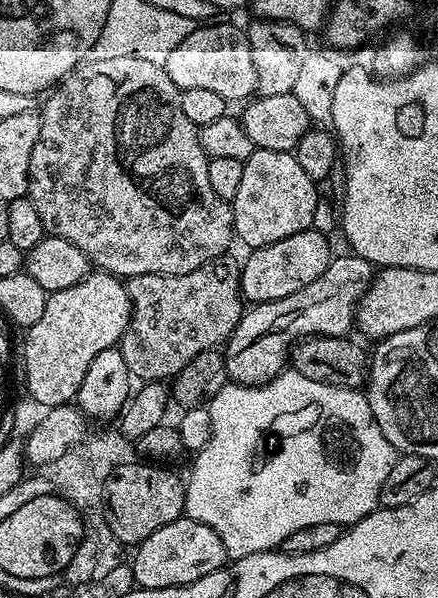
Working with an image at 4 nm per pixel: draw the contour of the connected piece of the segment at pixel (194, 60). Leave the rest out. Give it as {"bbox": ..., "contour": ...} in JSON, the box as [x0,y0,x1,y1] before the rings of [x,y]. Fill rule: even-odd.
{"bbox":[162,23,258,101],"contour":[[[220,23],[217,27],[204,26],[208,25],[197,26],[196,31],[190,33],[190,37],[186,37],[186,41],[182,41],[182,45],[178,45],[178,49],[174,49],[174,53],[170,53],[170,57],[166,57],[162,66],[166,69],[170,81],[174,81],[174,85],[181,91],[211,89],[212,92],[219,93],[221,97],[229,101],[251,100],[257,94],[258,73],[254,73],[254,57],[250,53],[250,41],[247,34],[241,28],[239,31],[232,23]]]}

